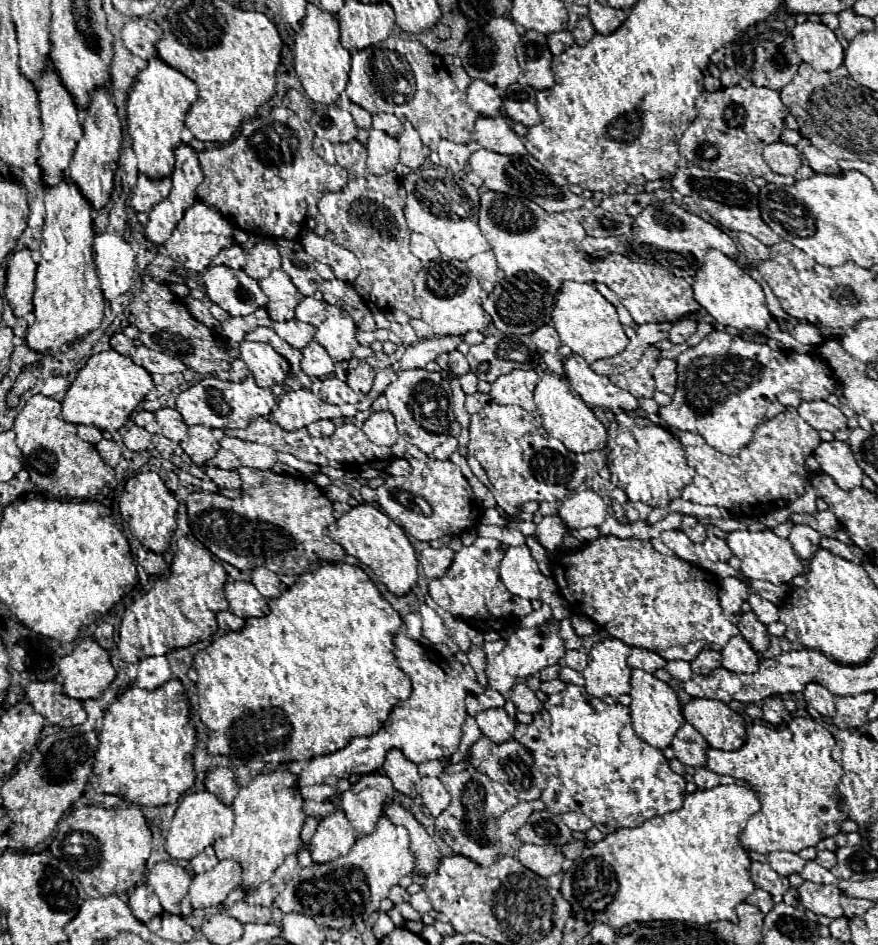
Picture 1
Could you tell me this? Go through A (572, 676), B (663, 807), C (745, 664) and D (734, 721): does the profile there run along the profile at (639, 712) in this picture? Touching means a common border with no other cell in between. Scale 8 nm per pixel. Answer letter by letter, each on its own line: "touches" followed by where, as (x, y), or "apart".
A: apart
B: touches (637, 735)
C: apart
D: touches (683, 715)

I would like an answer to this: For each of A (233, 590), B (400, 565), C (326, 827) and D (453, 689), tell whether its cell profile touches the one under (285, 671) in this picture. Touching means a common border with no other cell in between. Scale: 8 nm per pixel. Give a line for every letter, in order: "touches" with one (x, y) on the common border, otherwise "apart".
A: touches (260, 616)
B: touches (364, 568)
C: apart
D: touches (389, 712)

